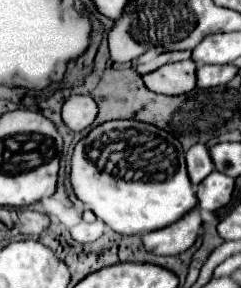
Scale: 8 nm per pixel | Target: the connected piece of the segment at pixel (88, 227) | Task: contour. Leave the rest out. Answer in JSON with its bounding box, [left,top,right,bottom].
[71,221,105,243]

